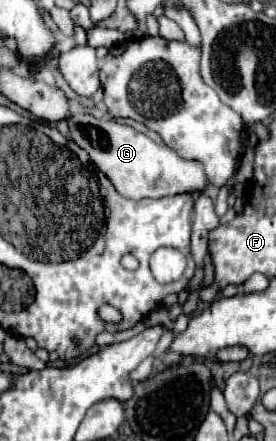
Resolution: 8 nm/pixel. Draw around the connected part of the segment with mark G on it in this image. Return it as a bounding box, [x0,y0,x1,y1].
[68,114,206,200]

